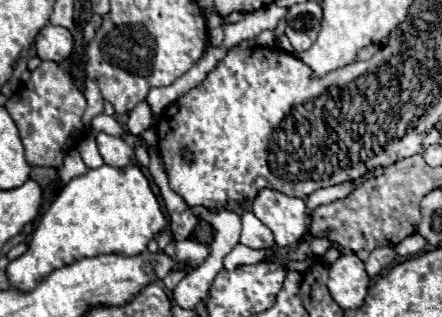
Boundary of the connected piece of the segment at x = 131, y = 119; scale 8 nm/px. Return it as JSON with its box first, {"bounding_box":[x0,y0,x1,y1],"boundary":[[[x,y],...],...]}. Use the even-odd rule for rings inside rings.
{"bounding_box":[128,102,152,136],"boundary":[[[140,102],[130,114],[128,114],[128,132],[134,136],[140,136],[144,130],[148,130],[152,124],[152,112],[146,102]]]}

